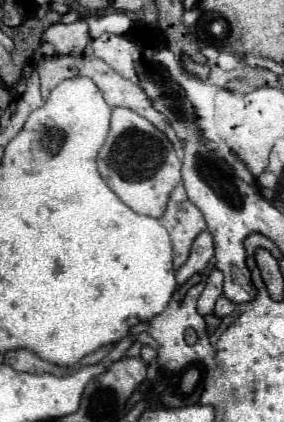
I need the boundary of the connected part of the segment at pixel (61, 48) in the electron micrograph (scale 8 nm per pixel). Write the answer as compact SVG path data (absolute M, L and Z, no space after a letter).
M85 21L71 25L55 23L43 33L43 41L51 43L57 55L81 55L89 43L89 29Z

